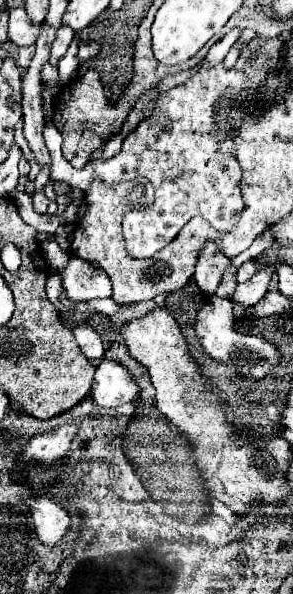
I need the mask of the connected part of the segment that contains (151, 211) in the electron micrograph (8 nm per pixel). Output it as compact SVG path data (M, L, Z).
M223 62L199 66L187 82L157 98L153 114L125 138L117 156L91 162L85 170L69 166L63 158L57 148L61 134L49 122L43 138L53 158L51 178L63 180L81 192L89 190L93 178L99 178L103 184L121 184L139 176L149 180L155 188L153 204L125 212L123 216L123 234L133 258L149 258L159 252L193 216L203 216L217 232L227 234L239 222L245 206L239 186L241 166L235 158L235 138L251 104L255 104L255 90L243 70L235 66L225 68Z

